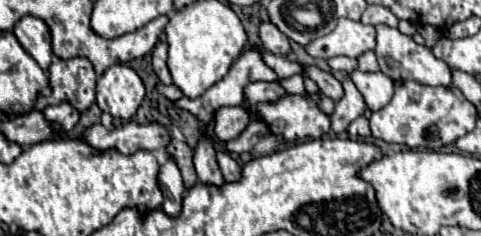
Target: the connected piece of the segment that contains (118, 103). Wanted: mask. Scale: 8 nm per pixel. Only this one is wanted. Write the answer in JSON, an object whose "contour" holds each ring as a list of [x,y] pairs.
{"contour":[[[127,65],[109,67],[97,79],[97,105],[115,119],[131,119],[145,97],[145,87],[139,75]]]}

